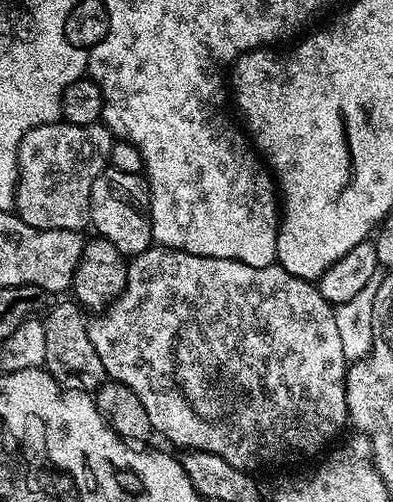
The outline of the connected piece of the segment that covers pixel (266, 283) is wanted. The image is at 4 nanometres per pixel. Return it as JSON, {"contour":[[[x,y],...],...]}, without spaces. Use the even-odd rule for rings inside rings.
{"contour":[[[151,247],[129,258],[124,291],[105,309],[104,315],[95,317],[98,318],[89,322],[90,338],[92,347],[96,347],[96,355],[100,355],[100,363],[104,363],[107,378],[132,387],[140,403],[144,403],[144,411],[148,411],[151,430],[167,437],[172,444],[180,445],[181,450],[212,452],[223,456],[236,468],[256,471],[254,469],[262,469],[265,465],[286,465],[289,461],[302,461],[305,457],[317,458],[331,444],[329,441],[342,428],[347,428],[345,379],[348,362],[336,328],[334,306],[327,303],[324,295],[320,295],[315,282],[288,275],[282,265],[248,267],[239,261],[201,257],[179,249]]]}

